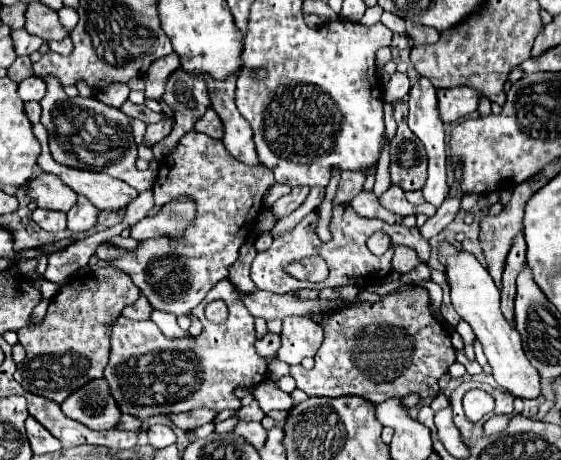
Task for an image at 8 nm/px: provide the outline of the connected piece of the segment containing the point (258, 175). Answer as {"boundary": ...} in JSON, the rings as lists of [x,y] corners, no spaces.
{"boundary":[[[188,132],[158,164],[158,178],[152,188],[154,206],[148,216],[158,214],[162,206],[178,198],[190,198],[196,202],[194,222],[180,238],[160,236],[144,240],[140,242],[140,250],[124,252],[114,260],[98,260],[96,268],[112,266],[120,272],[128,272],[156,310],[172,312],[174,316],[190,314],[216,282],[228,278],[228,268],[236,262],[240,246],[254,228],[270,186],[274,186],[274,174],[266,166],[246,166],[228,154],[222,140]]]}

